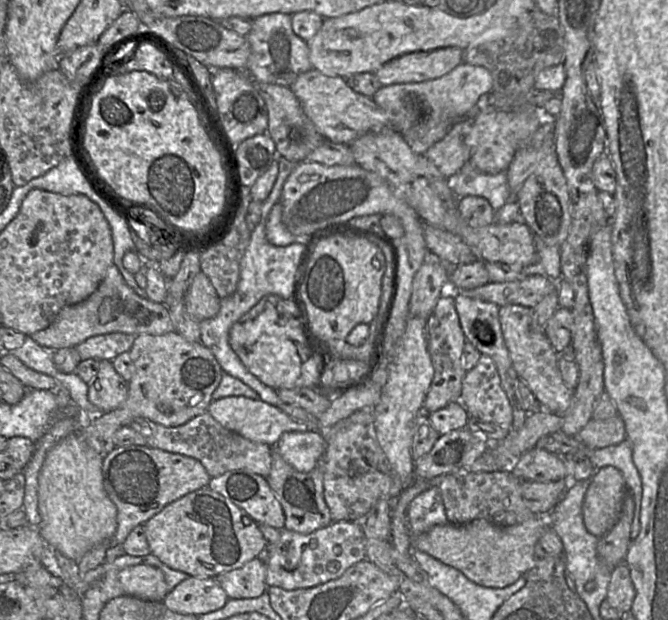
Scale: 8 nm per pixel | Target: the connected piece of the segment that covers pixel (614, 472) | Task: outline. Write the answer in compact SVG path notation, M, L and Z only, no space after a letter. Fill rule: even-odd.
M605 466L595 471L582 504L584 526L590 534L599 538L611 530L626 494L626 482L617 468Z

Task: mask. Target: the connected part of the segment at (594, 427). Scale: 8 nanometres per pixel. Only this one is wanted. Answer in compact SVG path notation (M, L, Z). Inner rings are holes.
M617 414L605 420L591 418L574 438L590 449L597 449L617 445L626 439L627 435L624 421Z

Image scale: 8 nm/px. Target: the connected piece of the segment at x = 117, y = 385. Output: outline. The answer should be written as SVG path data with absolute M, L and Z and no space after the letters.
M100 360L97 375L88 384L88 399L102 413L120 407L128 397L128 382L115 370L112 361Z

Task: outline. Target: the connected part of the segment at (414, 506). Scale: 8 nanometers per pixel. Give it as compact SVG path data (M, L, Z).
M430 487L414 497L409 504L407 518L410 544L411 537L414 538L436 525L449 523L439 489Z

